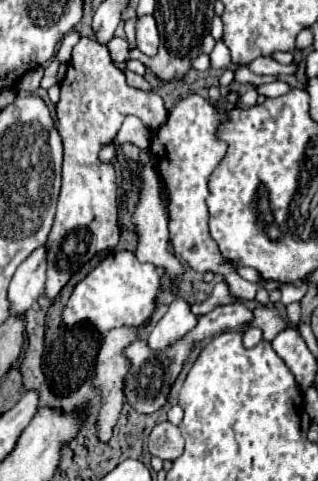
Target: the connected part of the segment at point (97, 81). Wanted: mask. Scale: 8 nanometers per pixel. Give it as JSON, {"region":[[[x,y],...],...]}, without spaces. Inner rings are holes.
{"region":[[[81,37],[81,41],[73,47],[67,75],[61,81],[61,99],[57,103],[57,131],[63,141],[65,157],[63,157],[63,183],[55,213],[55,223],[47,239],[47,253],[49,253],[49,267],[47,267],[47,283],[45,283],[45,295],[57,297],[63,285],[71,279],[75,271],[79,271],[95,253],[115,247],[119,241],[119,225],[117,225],[117,177],[113,163],[99,161],[99,151],[109,145],[123,119],[127,115],[139,117],[147,129],[159,129],[167,119],[167,109],[163,105],[163,99],[157,93],[147,93],[135,87],[129,87],[125,81],[125,73],[115,67],[115,63],[109,57],[109,49],[101,43],[97,43],[91,37]]]}

